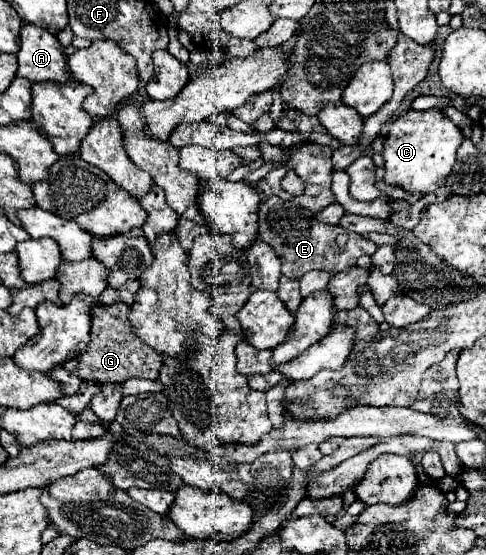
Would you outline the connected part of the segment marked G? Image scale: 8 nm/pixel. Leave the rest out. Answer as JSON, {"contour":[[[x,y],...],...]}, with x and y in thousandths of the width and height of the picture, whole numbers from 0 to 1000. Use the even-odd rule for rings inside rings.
{"contour":[[[243,544],[230,551],[193,551],[185,562],[189,573],[189,598],[185,598],[185,623],[177,634],[160,641],[160,667],[156,674],[169,677],[177,688],[259,688],[267,681],[305,681],[321,685],[325,667],[333,659],[329,638],[317,634],[305,620],[292,620],[284,605],[276,605],[267,591],[267,573],[263,573],[267,551]]]}

